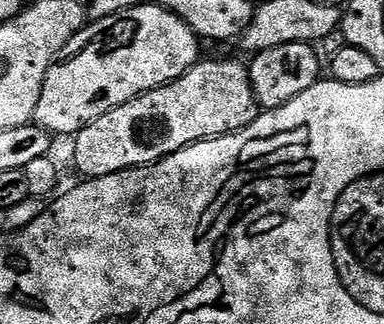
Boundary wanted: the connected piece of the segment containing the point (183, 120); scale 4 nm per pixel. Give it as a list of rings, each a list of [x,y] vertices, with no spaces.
[[[199,60],[180,79],[159,89],[148,91],[88,123],[73,138],[74,165],[83,174],[83,178],[107,177],[125,169],[141,169],[147,165],[155,165],[173,153],[179,153],[185,145],[194,145],[197,141],[211,141],[214,137],[223,137],[229,133],[240,131],[256,120],[260,106],[252,91],[252,79],[249,68],[238,61],[206,61]]]

